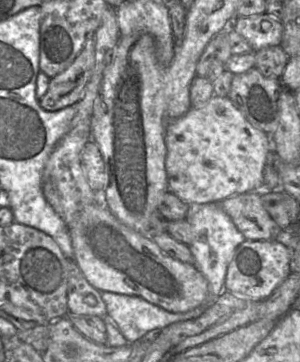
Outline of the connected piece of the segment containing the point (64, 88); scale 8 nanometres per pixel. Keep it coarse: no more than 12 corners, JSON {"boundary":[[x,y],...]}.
{"boundary":[[95,32],[50,79],[40,105],[58,111],[82,97],[95,65]]}

